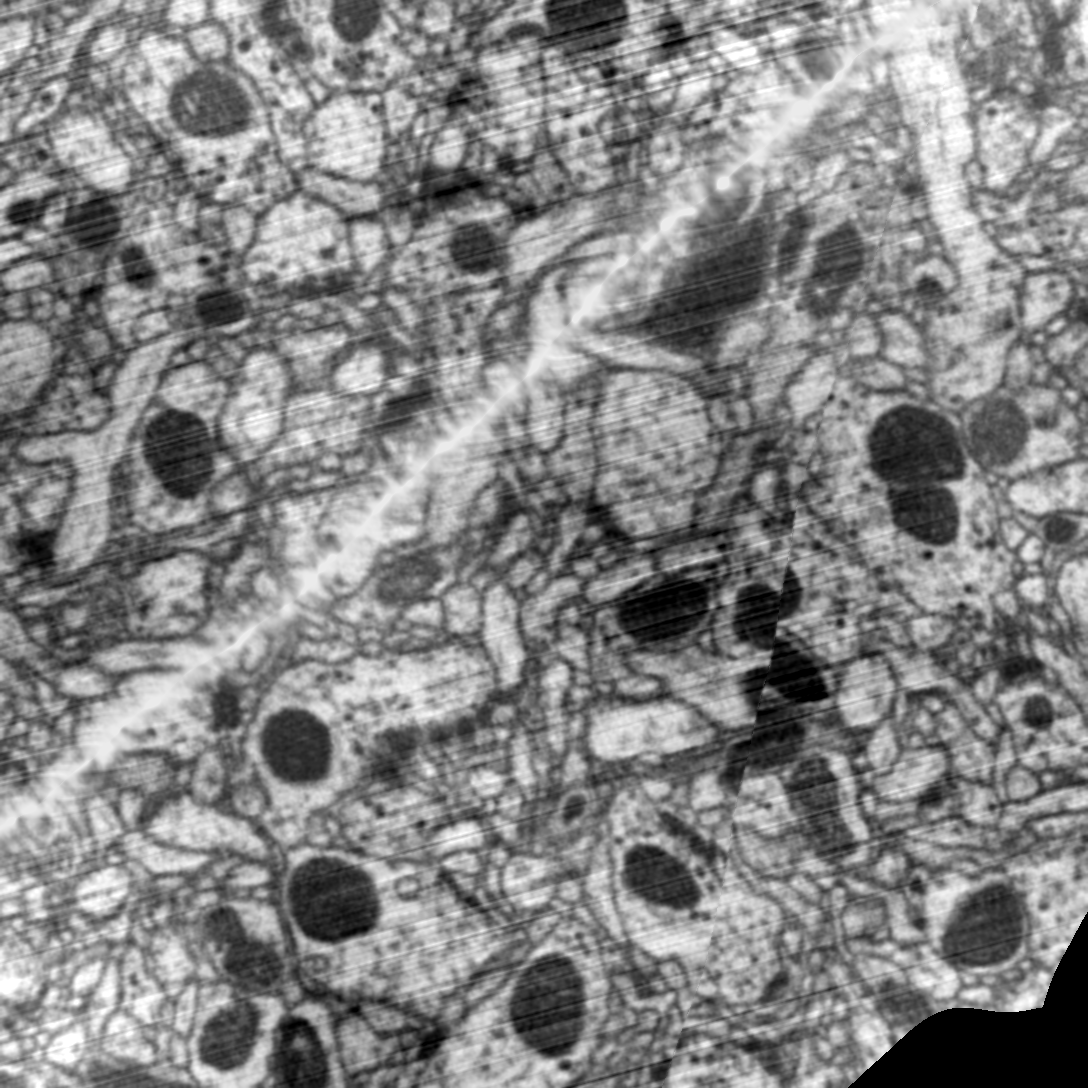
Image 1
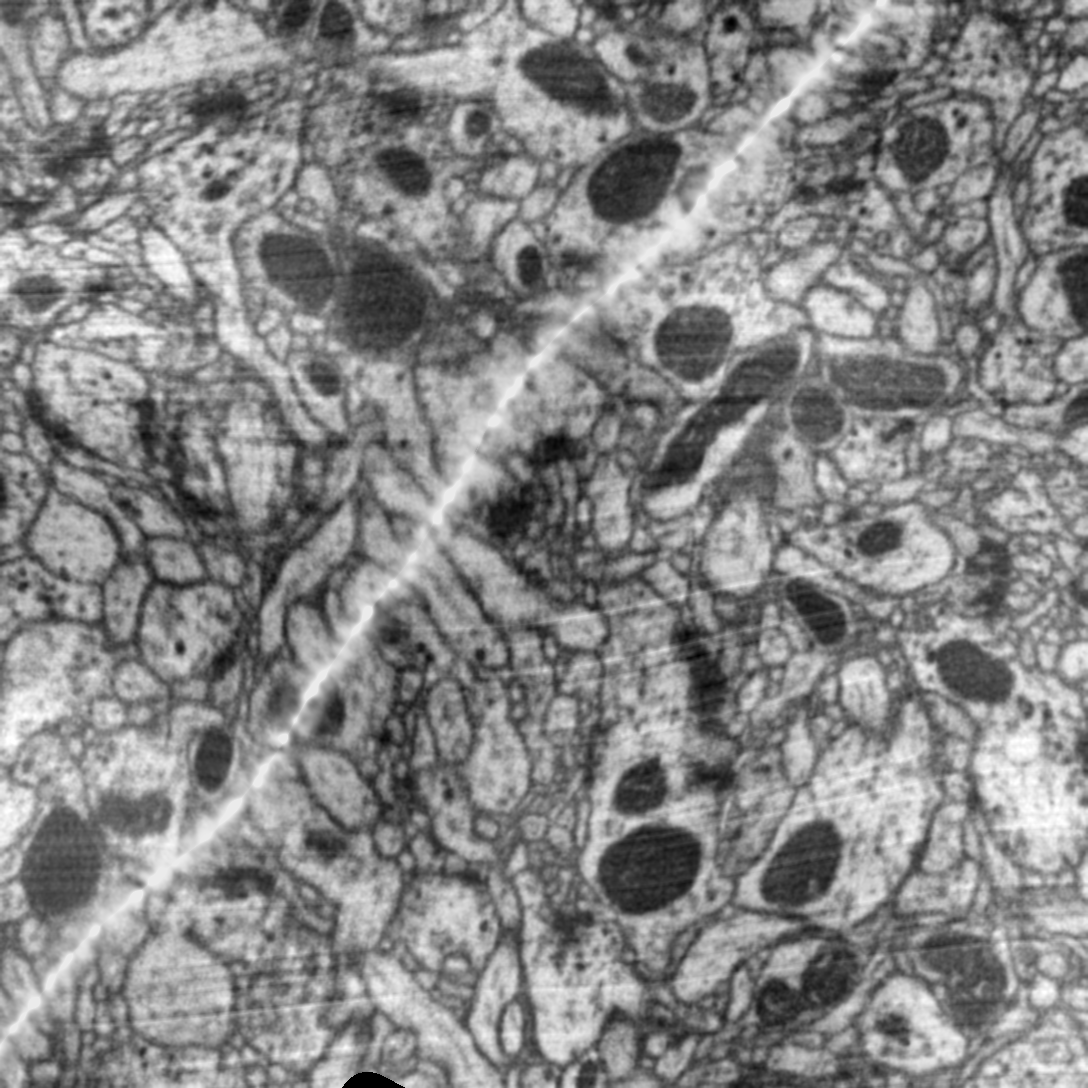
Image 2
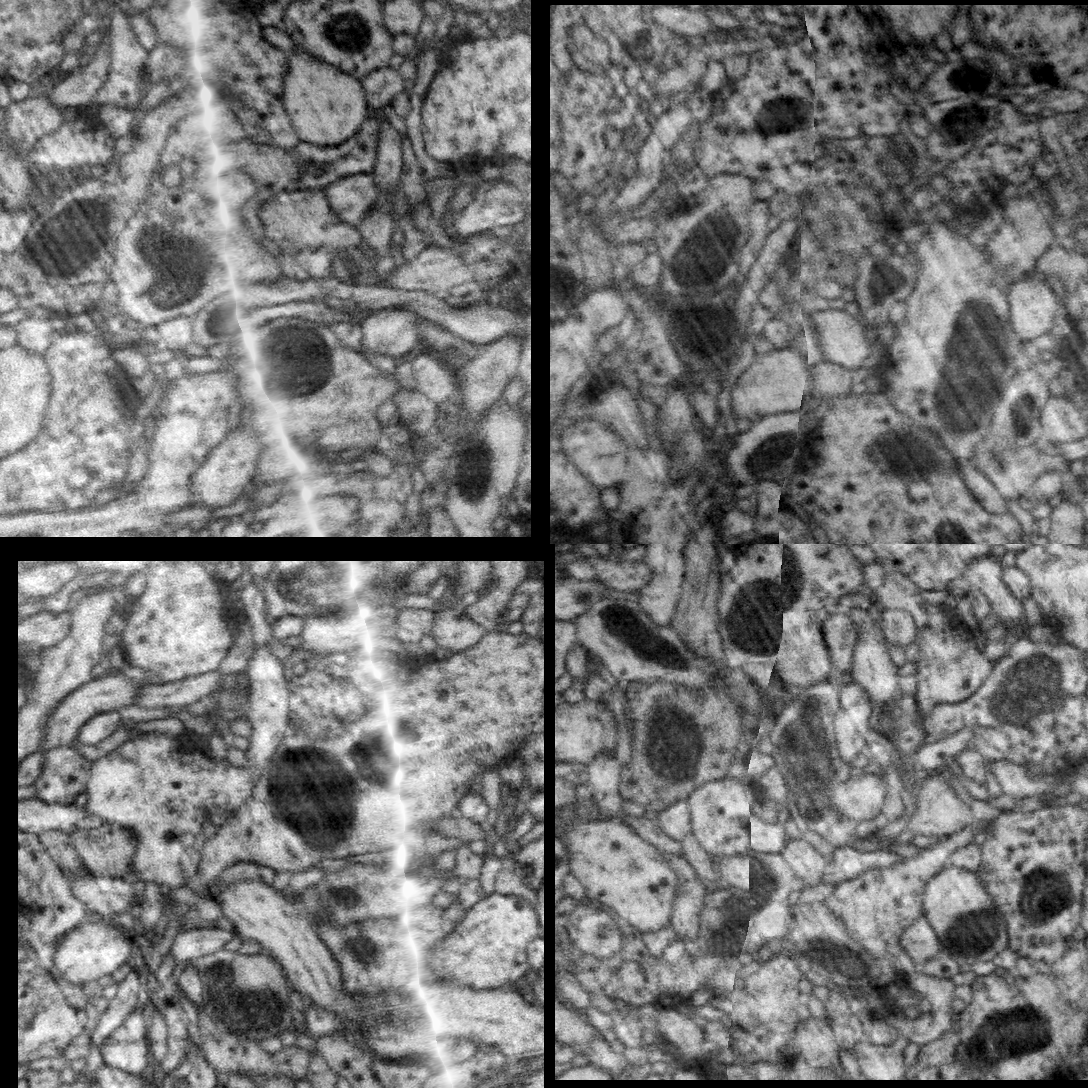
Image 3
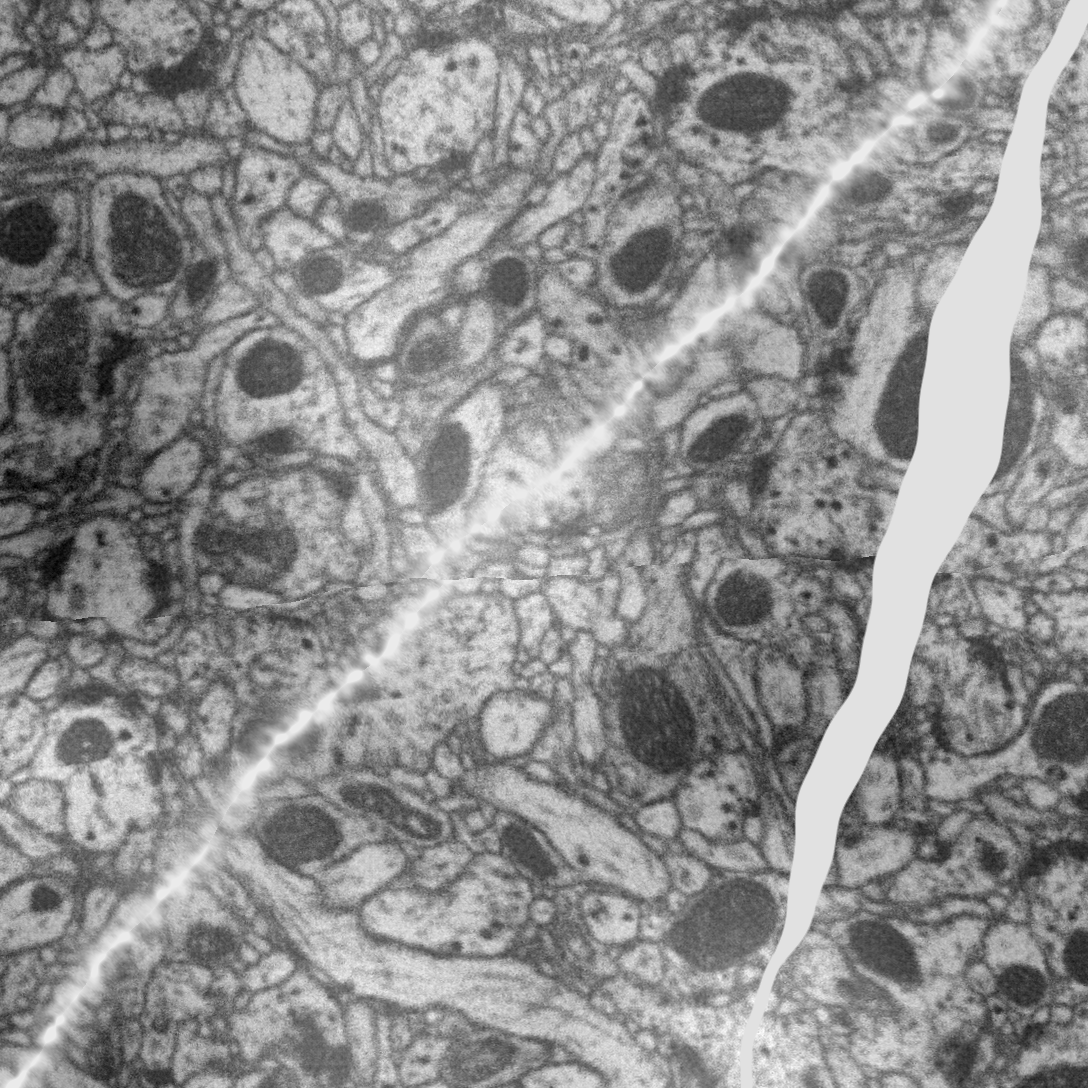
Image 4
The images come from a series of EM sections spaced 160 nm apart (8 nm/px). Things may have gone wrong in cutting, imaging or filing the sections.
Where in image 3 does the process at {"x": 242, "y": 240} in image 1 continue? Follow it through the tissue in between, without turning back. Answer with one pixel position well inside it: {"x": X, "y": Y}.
{"x": 235, "y": 189}

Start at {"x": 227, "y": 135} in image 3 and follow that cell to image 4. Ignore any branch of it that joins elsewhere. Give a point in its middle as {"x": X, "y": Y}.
{"x": 154, "y": 111}

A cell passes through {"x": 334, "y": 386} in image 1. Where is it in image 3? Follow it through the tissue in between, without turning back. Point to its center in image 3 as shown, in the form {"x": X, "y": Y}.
{"x": 392, "y": 332}

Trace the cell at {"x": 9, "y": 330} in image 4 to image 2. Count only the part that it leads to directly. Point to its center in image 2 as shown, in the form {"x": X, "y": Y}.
{"x": 125, "y": 933}

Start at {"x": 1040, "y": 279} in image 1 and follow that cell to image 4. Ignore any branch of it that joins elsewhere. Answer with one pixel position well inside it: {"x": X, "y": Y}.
{"x": 1066, "y": 340}

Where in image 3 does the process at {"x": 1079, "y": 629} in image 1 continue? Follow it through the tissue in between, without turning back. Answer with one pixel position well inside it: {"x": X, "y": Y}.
{"x": 1068, "y": 522}

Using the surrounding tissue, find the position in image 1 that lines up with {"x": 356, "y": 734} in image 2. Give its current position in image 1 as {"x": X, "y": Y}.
{"x": 298, "y": 436}

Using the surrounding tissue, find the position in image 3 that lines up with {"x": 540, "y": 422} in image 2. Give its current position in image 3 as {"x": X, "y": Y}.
{"x": 633, "y": 510}

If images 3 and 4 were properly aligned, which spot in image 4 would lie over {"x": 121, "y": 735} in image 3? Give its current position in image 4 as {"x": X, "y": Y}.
{"x": 75, "y": 682}

